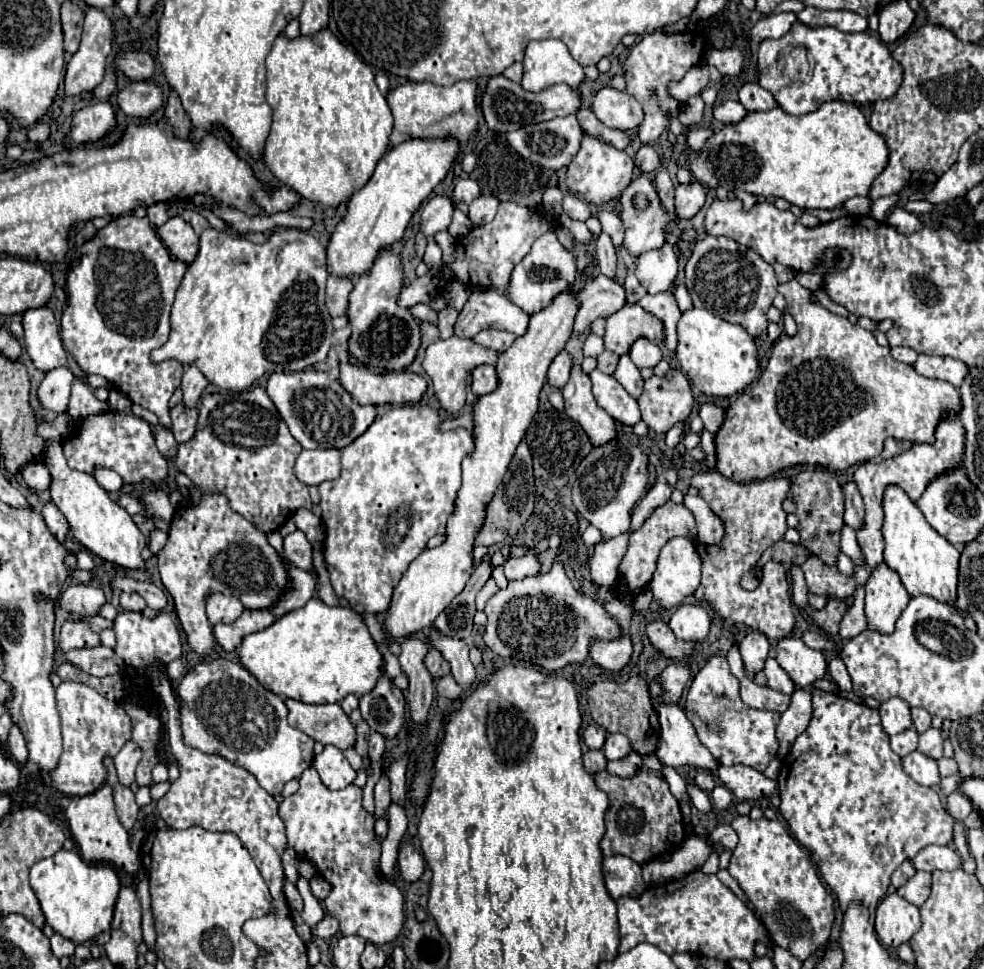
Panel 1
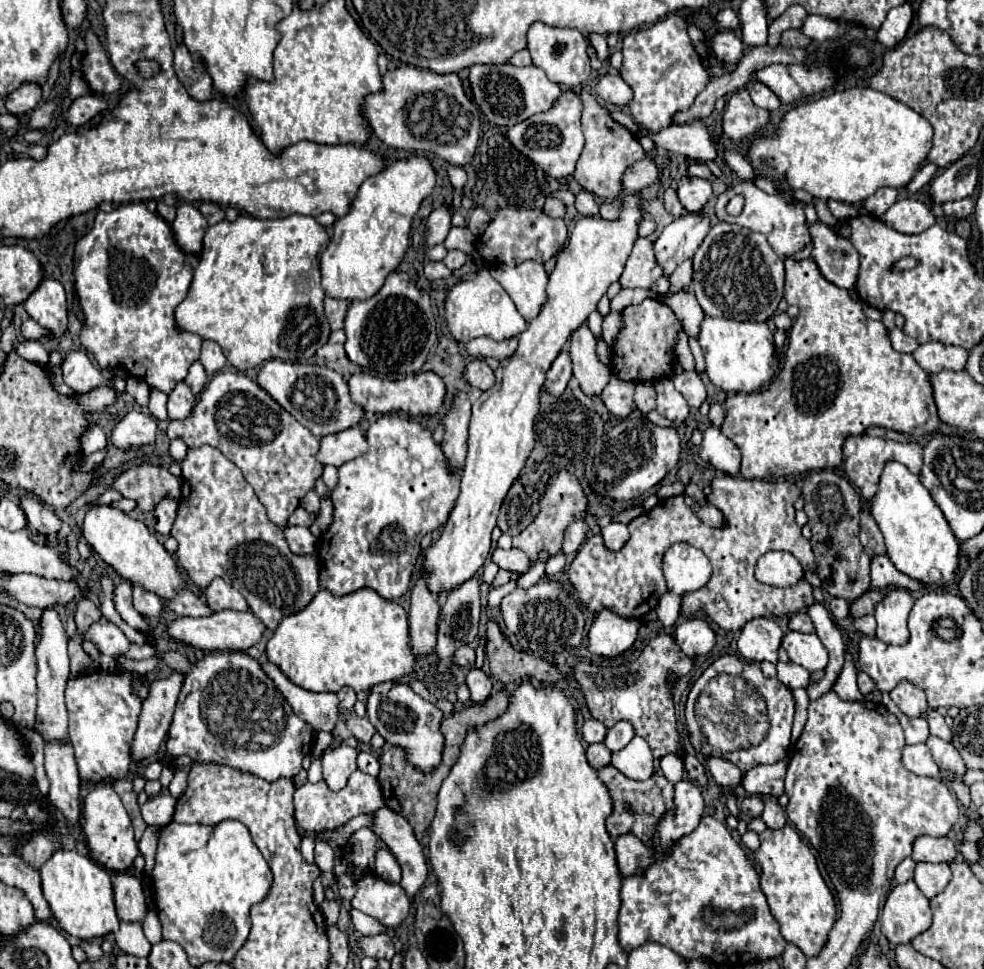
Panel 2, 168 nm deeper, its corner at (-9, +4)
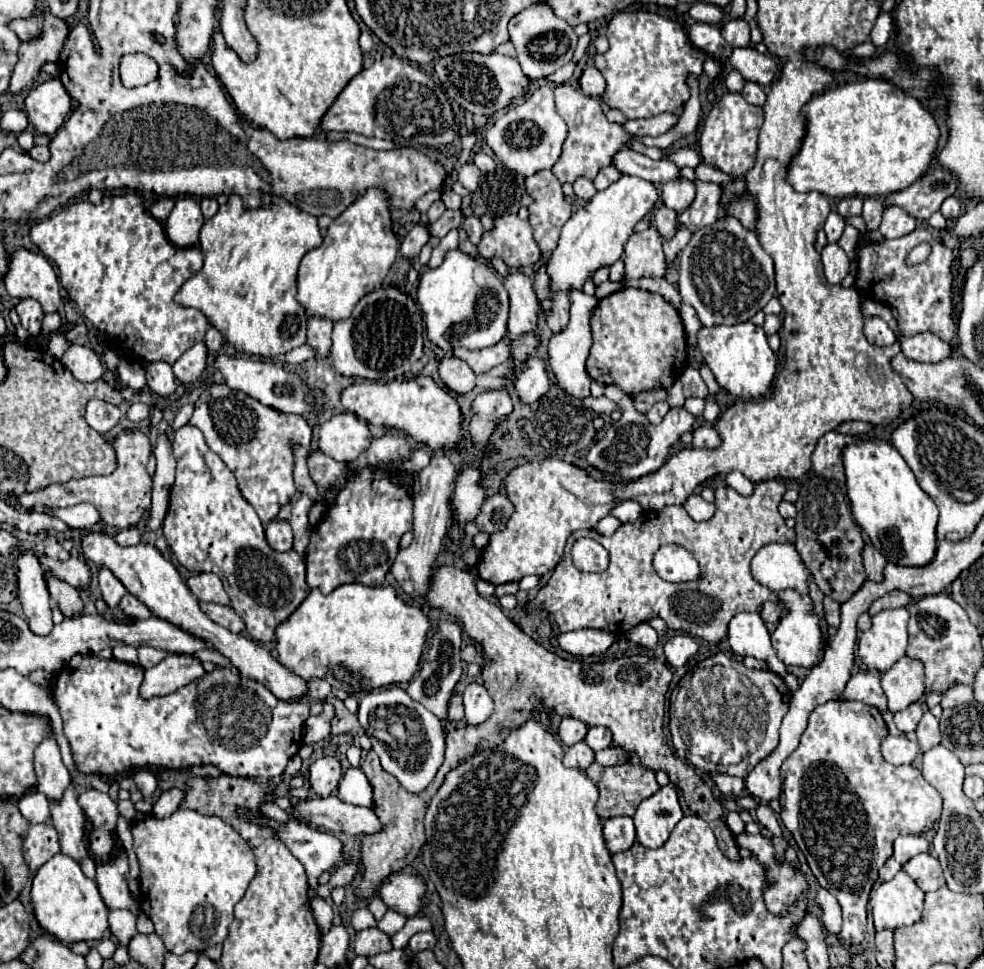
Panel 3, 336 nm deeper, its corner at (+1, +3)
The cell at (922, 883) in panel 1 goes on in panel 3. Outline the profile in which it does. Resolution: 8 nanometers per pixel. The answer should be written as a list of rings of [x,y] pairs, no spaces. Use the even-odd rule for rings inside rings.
[[[929,852],[911,858],[903,866],[903,870],[919,884],[923,892],[931,892],[943,886],[943,872],[941,872],[939,860],[935,860],[935,856]]]

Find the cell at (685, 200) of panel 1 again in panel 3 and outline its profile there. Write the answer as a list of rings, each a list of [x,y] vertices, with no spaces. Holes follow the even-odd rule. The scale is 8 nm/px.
[[[687,178],[671,180],[661,186],[663,204],[675,212],[683,212],[683,208],[687,208],[693,198],[695,198],[695,184]]]

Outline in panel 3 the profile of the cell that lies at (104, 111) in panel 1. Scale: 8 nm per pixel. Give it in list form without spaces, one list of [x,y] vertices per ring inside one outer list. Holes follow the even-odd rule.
[[[59,78],[33,86],[23,102],[29,122],[41,134],[55,134],[71,110],[71,98]]]

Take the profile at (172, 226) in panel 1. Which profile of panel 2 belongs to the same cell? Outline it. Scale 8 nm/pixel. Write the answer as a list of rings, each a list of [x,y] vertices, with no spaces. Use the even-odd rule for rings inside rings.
[[[181,203],[177,207],[177,217],[171,223],[171,229],[175,233],[177,245],[185,253],[197,255],[201,251],[207,223],[205,223],[205,217],[199,213],[197,207],[193,207],[191,203]]]

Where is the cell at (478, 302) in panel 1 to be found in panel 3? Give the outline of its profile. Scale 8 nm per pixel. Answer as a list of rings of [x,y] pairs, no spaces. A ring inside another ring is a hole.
[[[451,250],[445,254],[441,266],[427,268],[417,286],[417,304],[425,316],[425,328],[429,340],[441,350],[455,348],[481,350],[503,340],[507,332],[509,296],[501,276],[483,260],[477,260],[465,252]],[[493,298],[495,306],[483,316],[483,300]]]

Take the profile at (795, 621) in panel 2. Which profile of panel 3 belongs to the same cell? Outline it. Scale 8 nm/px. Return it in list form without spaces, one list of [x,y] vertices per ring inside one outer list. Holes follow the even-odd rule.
[[[765,602],[759,610],[759,616],[765,620],[765,622],[777,622],[781,618],[781,604],[775,604],[775,602]]]

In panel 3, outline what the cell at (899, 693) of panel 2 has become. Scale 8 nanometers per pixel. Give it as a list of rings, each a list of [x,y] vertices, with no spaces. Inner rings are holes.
[[[903,656],[881,676],[881,686],[889,700],[891,712],[907,708],[907,704],[921,700],[921,696],[925,694],[923,662]]]

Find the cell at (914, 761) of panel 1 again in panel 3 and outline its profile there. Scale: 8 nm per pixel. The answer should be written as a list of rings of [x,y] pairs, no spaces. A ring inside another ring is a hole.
[[[889,734],[881,742],[881,754],[889,764],[899,766],[899,764],[911,764],[917,758],[919,748],[917,748],[917,742],[909,740],[907,736]]]

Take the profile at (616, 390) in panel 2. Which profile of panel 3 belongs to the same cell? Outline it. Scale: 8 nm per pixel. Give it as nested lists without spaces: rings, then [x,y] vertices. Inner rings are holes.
[[[571,288],[569,300],[571,300],[569,324],[565,330],[551,336],[549,346],[547,346],[547,354],[549,354],[547,364],[549,364],[549,370],[553,374],[555,384],[559,388],[563,388],[567,394],[571,394],[575,398],[587,398],[589,396],[589,376],[587,376],[585,364],[593,343],[589,318],[591,318],[591,312],[599,300],[595,296],[585,294],[581,288]]]

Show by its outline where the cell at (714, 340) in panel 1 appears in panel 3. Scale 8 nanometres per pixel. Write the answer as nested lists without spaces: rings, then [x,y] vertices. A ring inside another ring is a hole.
[[[741,322],[733,326],[713,326],[701,328],[697,334],[699,348],[703,352],[705,364],[715,374],[715,380],[723,390],[737,398],[761,398],[771,390],[775,372],[777,372],[777,356],[767,344],[767,336],[761,326],[753,322]]]

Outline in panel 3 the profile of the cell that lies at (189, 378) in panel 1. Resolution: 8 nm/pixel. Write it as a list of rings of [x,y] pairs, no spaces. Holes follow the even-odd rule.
[[[209,328],[207,330],[207,334],[205,334],[205,344],[207,344],[207,348],[209,348],[209,354],[217,354],[219,352],[219,348],[221,348],[221,344],[223,344],[223,334],[217,330],[217,328]]]

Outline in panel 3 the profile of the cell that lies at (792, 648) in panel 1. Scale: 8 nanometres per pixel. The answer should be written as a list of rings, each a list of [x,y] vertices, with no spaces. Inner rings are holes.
[[[781,590],[779,602],[785,606],[785,614],[779,620],[777,630],[771,634],[771,644],[779,656],[781,662],[787,666],[805,666],[811,668],[819,662],[821,646],[823,646],[823,634],[819,628],[819,616],[813,612],[813,600],[809,594],[799,594],[795,590]]]

